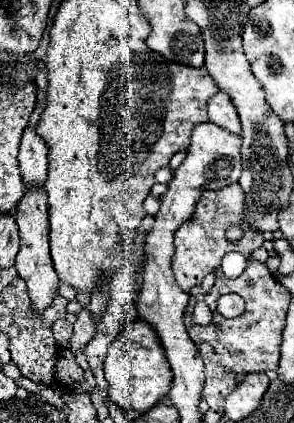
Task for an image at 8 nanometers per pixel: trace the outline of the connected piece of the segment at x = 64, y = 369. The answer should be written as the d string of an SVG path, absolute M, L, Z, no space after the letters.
M72 354L70 358L62 356L62 358L58 360L58 364L56 364L56 380L58 380L60 384L78 382L78 380L82 380L82 376L84 376L84 370L76 364L74 354Z

